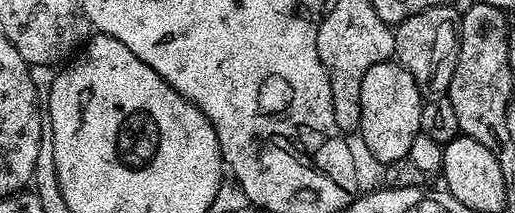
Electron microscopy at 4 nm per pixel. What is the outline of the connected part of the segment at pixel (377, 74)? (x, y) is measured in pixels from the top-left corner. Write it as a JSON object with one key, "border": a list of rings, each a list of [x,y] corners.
{"border":[[[396,60],[375,63],[363,75],[361,92],[361,128],[359,137],[365,140],[369,153],[382,166],[390,165],[409,155],[411,143],[421,132],[423,94],[415,79]]]}

